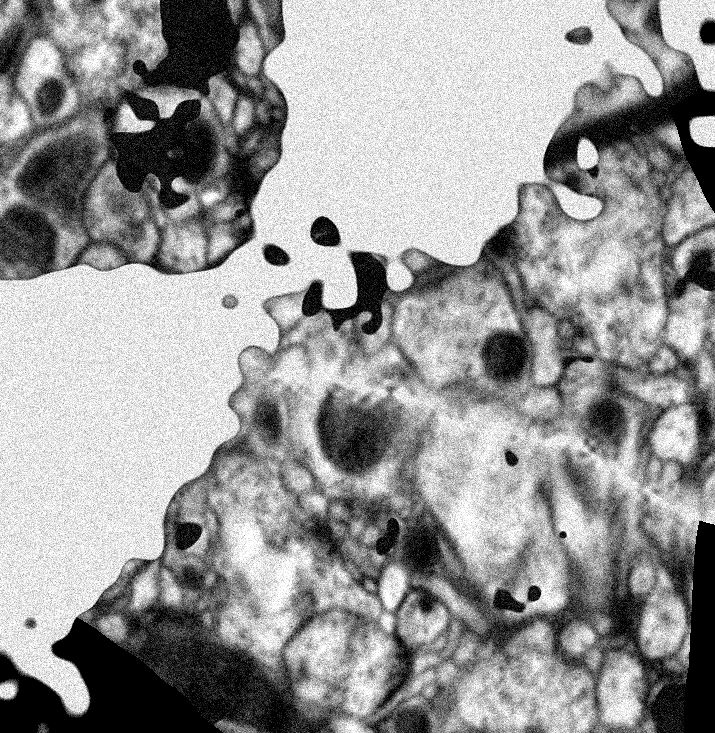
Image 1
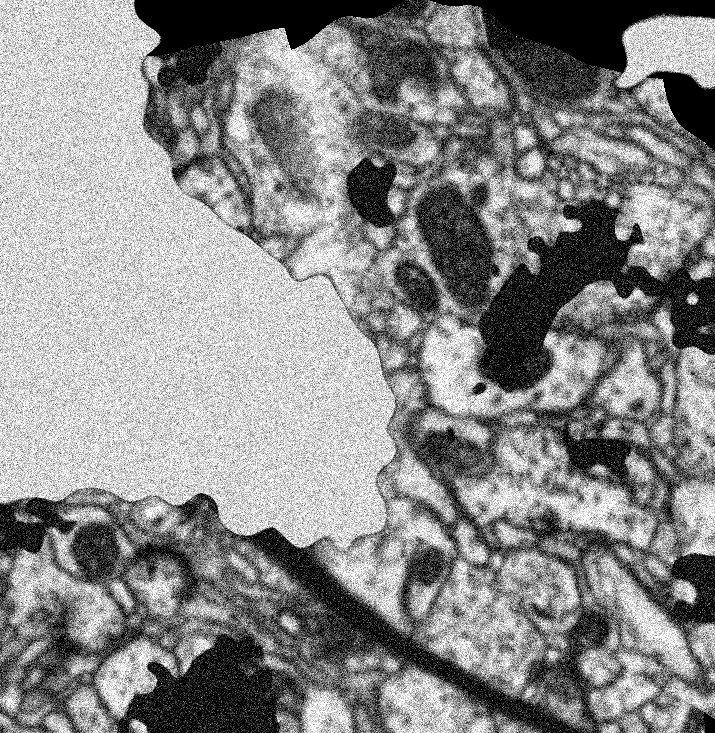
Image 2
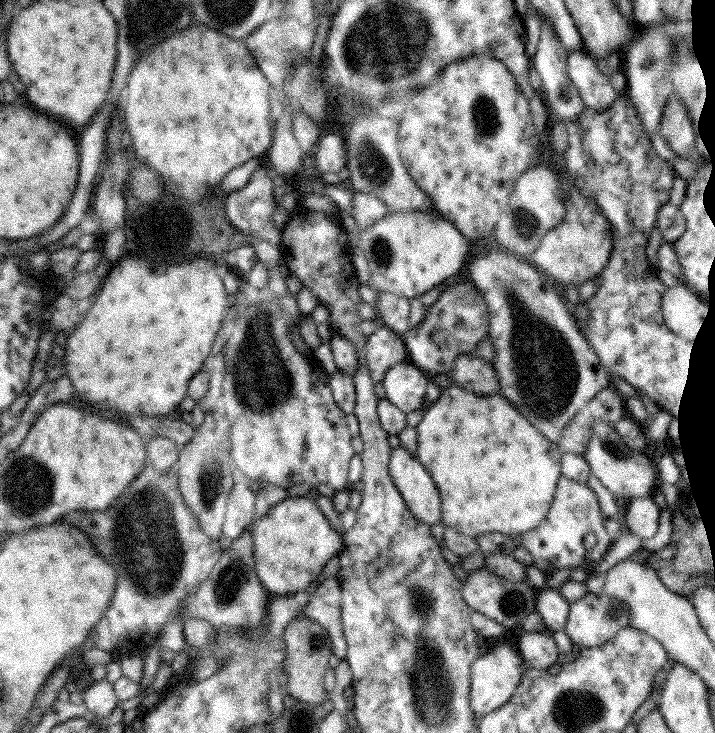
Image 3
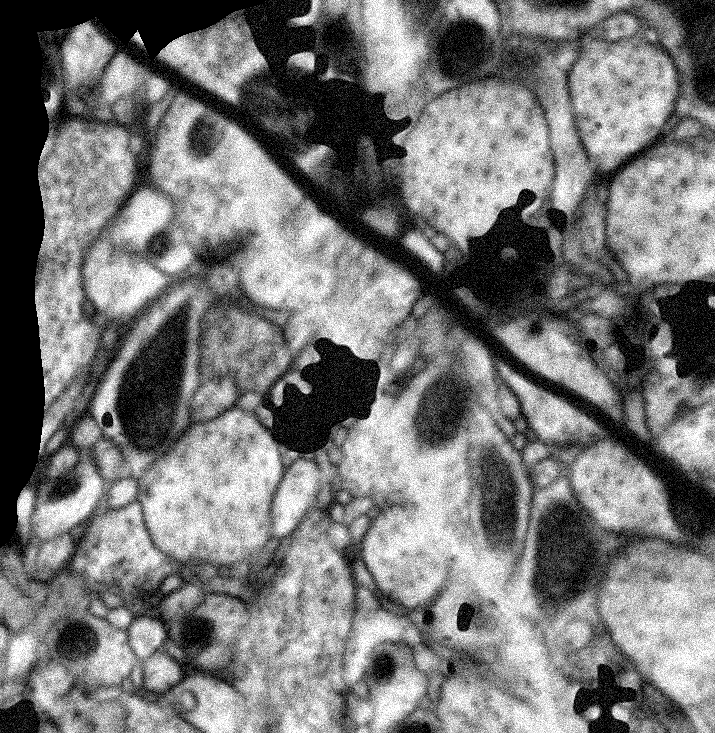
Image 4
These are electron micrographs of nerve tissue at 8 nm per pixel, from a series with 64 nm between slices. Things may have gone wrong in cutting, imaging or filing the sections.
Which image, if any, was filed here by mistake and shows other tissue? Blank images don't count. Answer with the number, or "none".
2

